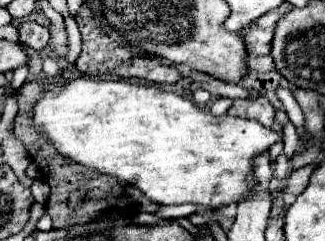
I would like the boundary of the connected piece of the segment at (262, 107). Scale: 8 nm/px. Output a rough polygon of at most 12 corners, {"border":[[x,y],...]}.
{"border":[[264,97],[236,99],[228,115],[274,123],[274,107]]}

